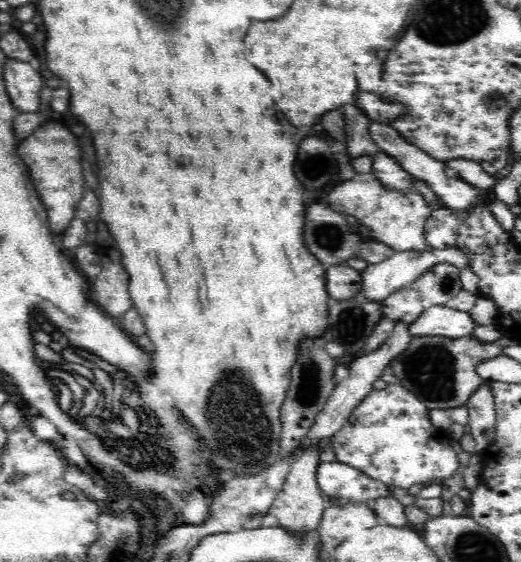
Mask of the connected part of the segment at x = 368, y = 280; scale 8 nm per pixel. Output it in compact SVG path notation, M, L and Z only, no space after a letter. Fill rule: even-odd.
M456 246L439 250L432 248L432 251L410 250L394 252L387 260L377 264L368 264L367 268L360 271L360 276L362 276L361 293L370 301L382 301L400 288L409 287L422 273L430 271L438 263L449 263L458 269L464 269L469 264L469 255Z

